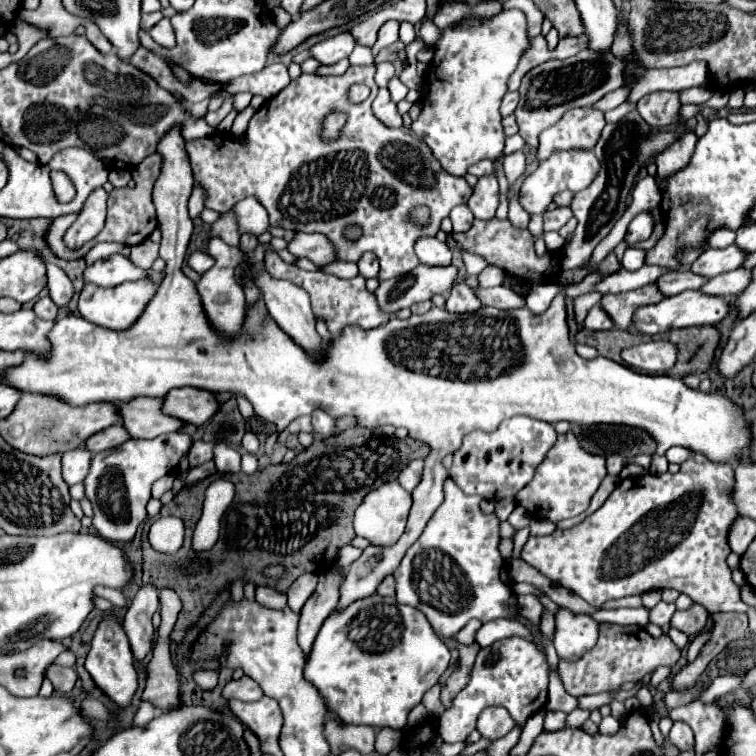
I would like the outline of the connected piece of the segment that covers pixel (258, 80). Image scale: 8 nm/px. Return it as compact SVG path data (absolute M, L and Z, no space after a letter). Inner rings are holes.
M282 63L267 65L261 72L237 78L223 88L231 94L237 92L249 92L249 94L259 94L265 100L276 96L285 86L289 84L289 72Z

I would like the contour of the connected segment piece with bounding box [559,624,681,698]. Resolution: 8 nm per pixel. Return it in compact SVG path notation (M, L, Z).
M601 624L599 640L579 662L559 662L559 674L565 690L579 698L585 694L599 694L609 690L619 690L625 682L639 682L645 674L655 672L657 666L675 666L681 652L669 636L659 636L657 640L647 634L641 626L615 626Z

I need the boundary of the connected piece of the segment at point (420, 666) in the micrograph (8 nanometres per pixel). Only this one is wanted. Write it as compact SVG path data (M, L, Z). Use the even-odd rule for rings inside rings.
M373 594L373 596L369 596L369 598L357 600L355 604L351 604L351 606L345 608L343 612L333 612L333 614L325 620L325 624L323 624L323 628L319 630L319 636L317 636L317 640L315 640L315 644L313 644L311 656L307 658L307 664L305 664L305 678L321 692L321 696L325 698L327 708L329 708L331 712L335 712L345 724L355 724L355 726L365 724L365 726L375 726L375 728L387 726L387 728L393 728L393 730L403 730L403 728L407 726L407 714L421 702L423 694L425 694L429 688L433 688L433 686L437 684L439 676L447 670L449 660L451 660L449 648L431 632L431 626L427 624L423 612L419 612L419 610L415 610L415 608L411 608L411 606L399 604L395 598L383 598L383 596L379 596L379 594Z

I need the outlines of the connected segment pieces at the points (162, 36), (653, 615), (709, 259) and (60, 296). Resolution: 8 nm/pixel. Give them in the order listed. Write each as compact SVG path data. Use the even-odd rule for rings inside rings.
M169 18L159 20L159 22L151 28L149 34L151 34L151 38L153 38L157 44L161 44L161 46L165 46L165 48L173 48L173 46L175 46L175 34L173 34L173 26L171 26Z
M659 602L655 608L649 610L649 622L651 622L651 624L657 624L657 626L661 626L661 628L667 628L673 612L675 612L675 604Z
M727 246L723 250L715 250L715 248L707 248L705 252L701 252L701 256L689 266L689 270L693 274L699 274L699 276L717 276L721 272L729 272L729 270L735 270L741 266L741 262L745 260L745 252L739 252L739 248L733 246Z
M45 262L45 266L47 266L47 290L49 290L51 300L57 306L67 306L69 300L73 298L71 280L65 276L65 272L59 266L51 262Z

